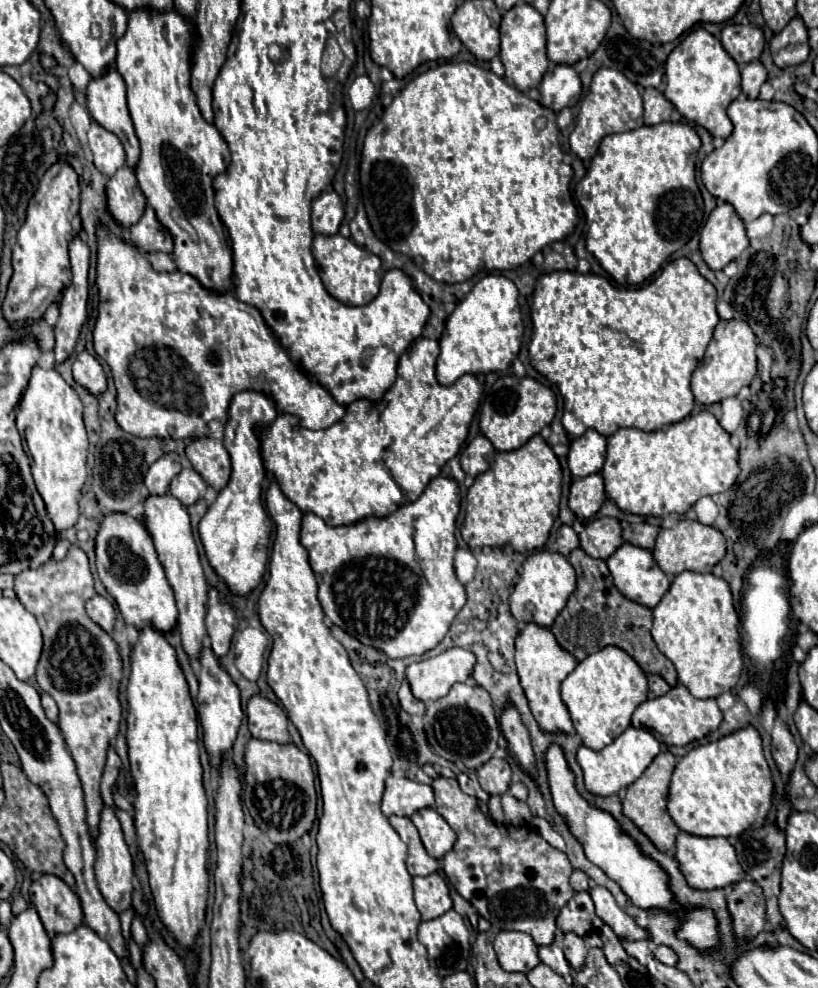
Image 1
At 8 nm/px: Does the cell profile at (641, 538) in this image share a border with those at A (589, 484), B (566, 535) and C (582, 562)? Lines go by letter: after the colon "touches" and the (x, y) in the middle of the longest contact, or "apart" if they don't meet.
A: apart
B: apart
C: apart

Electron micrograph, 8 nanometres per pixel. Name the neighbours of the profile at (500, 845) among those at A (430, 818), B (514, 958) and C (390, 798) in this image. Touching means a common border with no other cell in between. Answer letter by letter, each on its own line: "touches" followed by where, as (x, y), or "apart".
A: touches (451, 828)
B: touches (521, 931)
C: touches (433, 795)

